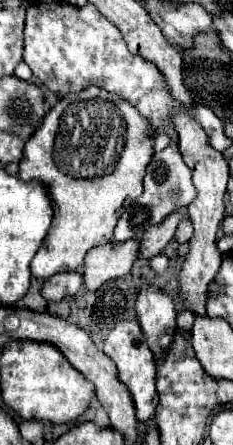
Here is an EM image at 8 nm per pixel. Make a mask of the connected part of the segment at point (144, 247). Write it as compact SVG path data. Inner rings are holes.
M182 206L182 210L174 210L164 222L150 226L144 236L142 236L142 244L140 244L140 256L142 258L152 258L156 254L160 254L166 244L174 238L176 226L180 222L180 218L186 216L186 206Z

